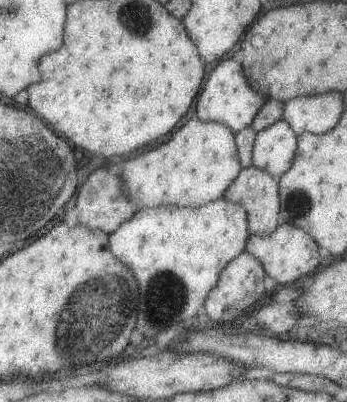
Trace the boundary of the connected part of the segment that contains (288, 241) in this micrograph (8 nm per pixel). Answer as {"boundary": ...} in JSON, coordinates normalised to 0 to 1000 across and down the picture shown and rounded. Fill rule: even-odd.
{"boundary":[[[813,552],[772,585],[738,585],[720,580],[709,602],[709,624],[726,632],[764,669],[764,677],[793,692],[801,714],[821,706],[844,706],[867,687],[908,677],[925,657],[919,609],[899,587],[841,557]]]}

